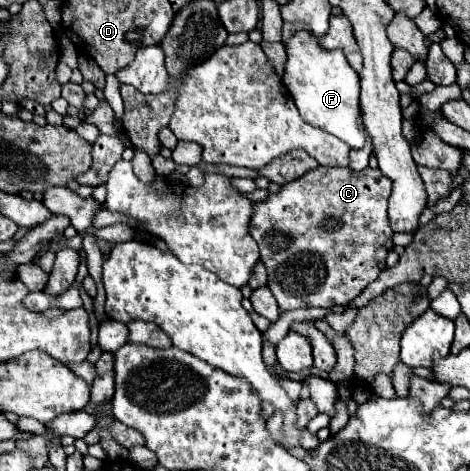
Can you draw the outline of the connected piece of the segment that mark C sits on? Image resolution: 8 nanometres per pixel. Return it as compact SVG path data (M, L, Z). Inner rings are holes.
M319 166L305 176L287 182L279 194L269 194L265 202L257 202L251 222L251 236L259 244L261 260L267 268L269 282L279 310L295 310L305 306L345 306L357 298L385 270L385 258L393 250L393 230L389 226L387 206L391 182L381 170L365 168L361 172L349 168Z

